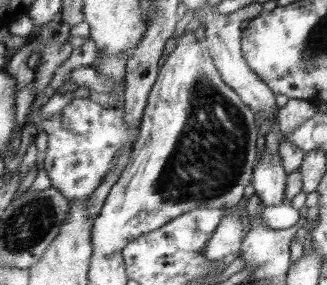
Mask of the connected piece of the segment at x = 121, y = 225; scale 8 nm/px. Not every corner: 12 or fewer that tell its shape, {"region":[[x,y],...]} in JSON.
{"region":[[185,30],[92,253],[245,196],[255,112]]}

